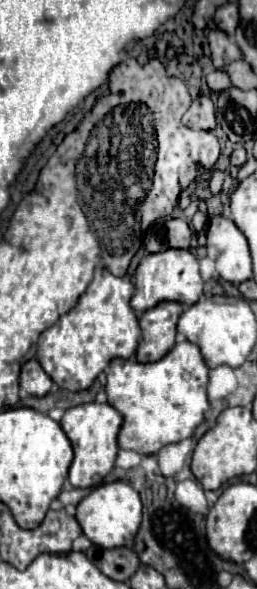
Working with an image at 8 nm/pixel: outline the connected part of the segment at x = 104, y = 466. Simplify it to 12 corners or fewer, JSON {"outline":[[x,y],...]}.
{"outline":[[79,404],[61,418],[73,444],[69,482],[93,488],[111,472],[123,416]]}

